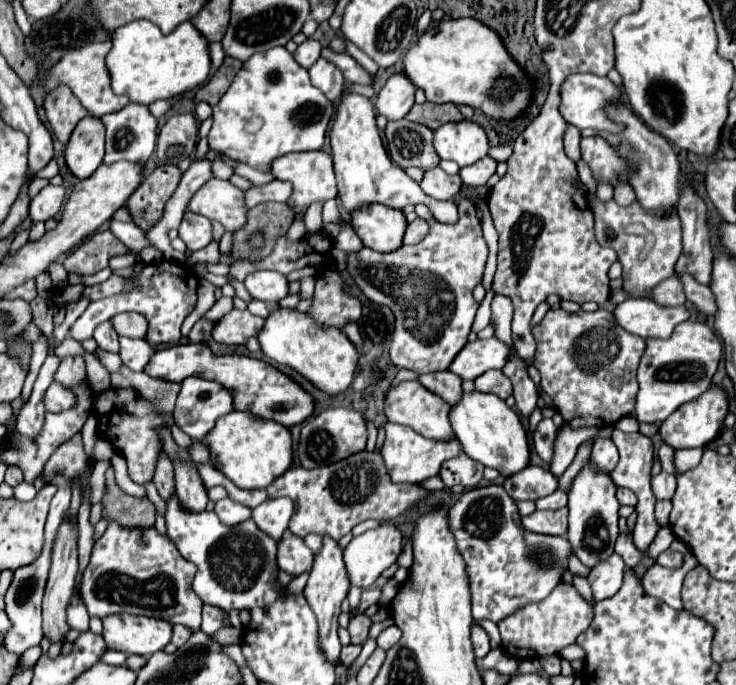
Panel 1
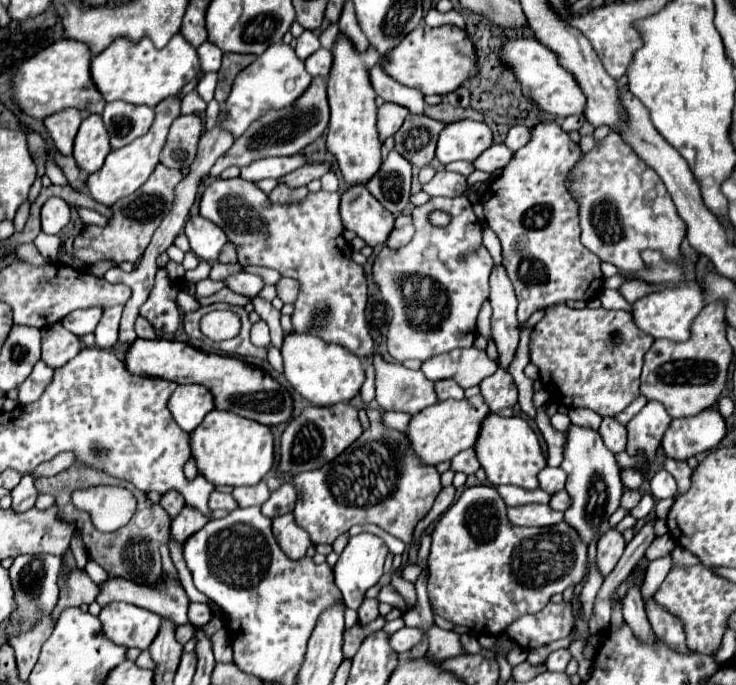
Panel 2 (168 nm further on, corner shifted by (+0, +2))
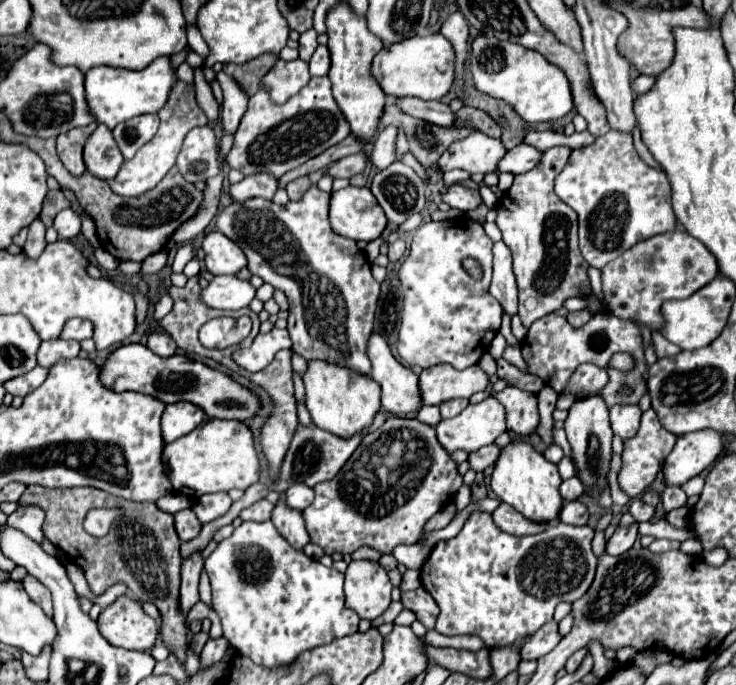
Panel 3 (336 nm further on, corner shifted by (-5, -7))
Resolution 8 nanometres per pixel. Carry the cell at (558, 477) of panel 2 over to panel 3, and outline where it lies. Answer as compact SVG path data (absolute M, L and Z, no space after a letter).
M578 476L568 478L568 480L564 480L562 486L560 486L560 494L562 494L562 498L564 498L566 502L576 500L576 498L580 498L580 496L584 494L584 484L580 482Z

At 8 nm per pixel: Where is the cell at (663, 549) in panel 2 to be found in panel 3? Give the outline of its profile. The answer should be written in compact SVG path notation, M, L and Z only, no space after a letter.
M654 540L650 544L650 550L652 552L668 552L668 550L676 550L680 546L680 542L676 540Z

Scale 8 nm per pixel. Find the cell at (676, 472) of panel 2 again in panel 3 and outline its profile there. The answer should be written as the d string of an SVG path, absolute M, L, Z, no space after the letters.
M696 476L692 480L688 480L682 490L688 494L688 496L694 496L694 494L700 494L702 492L702 486L704 486L704 476Z

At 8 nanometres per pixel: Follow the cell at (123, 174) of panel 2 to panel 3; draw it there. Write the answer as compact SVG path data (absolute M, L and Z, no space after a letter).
M182 80L174 82L174 86L170 90L170 96L168 96L166 104L162 106L162 110L158 112L158 116L160 116L160 128L158 128L156 136L148 144L144 144L132 160L126 160L124 166L120 168L118 176L114 180L110 180L110 186L116 194L120 194L120 196L140 196L140 194L152 190L168 174L168 170L176 164L176 156L180 152L184 136L192 128L208 124L206 114L196 104L194 88L186 82L182 82Z

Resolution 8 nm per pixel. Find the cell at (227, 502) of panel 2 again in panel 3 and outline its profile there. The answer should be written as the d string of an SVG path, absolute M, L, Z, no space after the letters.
M214 492L214 494L204 494L200 498L194 500L192 504L192 512L200 518L202 524L214 520L214 518L220 518L228 512L232 500L226 492Z

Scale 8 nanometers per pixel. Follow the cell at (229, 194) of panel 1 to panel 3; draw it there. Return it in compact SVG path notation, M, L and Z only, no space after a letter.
M312 184L308 188L308 194L304 194L298 202L290 202L286 206L276 206L274 202L262 198L252 198L242 204L232 202L216 216L216 228L246 252L248 270L252 274L260 276L264 282L272 284L288 296L288 332L294 354L300 354L306 362L324 360L370 376L366 344L372 334L380 284L372 278L366 254L356 246L356 242L340 238L332 232L328 222L328 202L330 194L322 192L316 184Z

